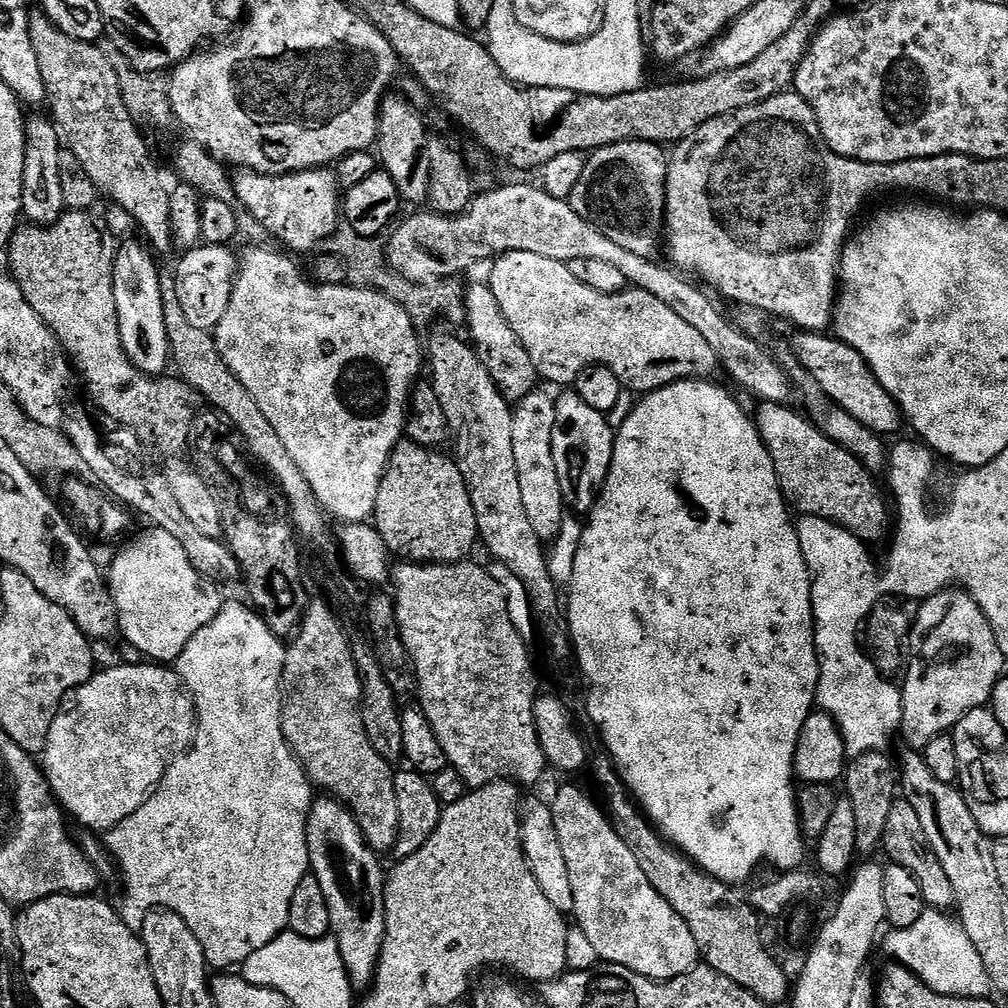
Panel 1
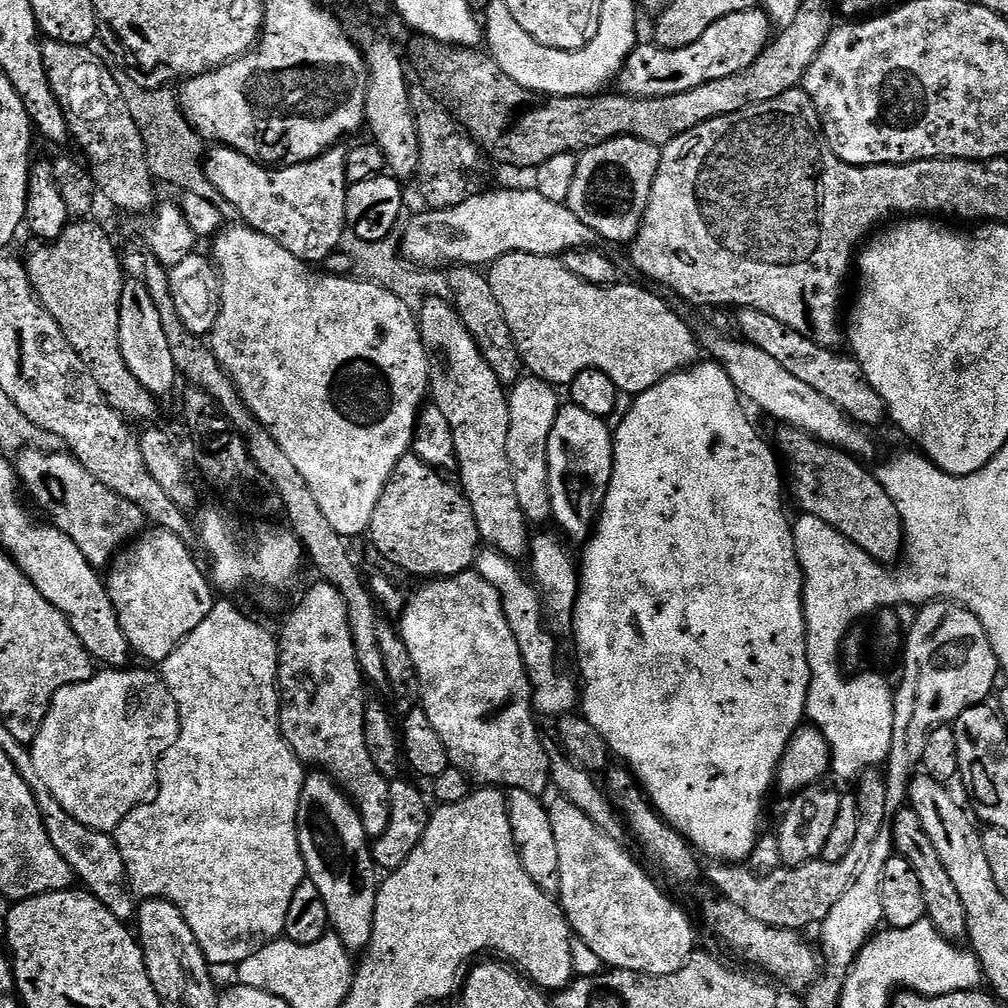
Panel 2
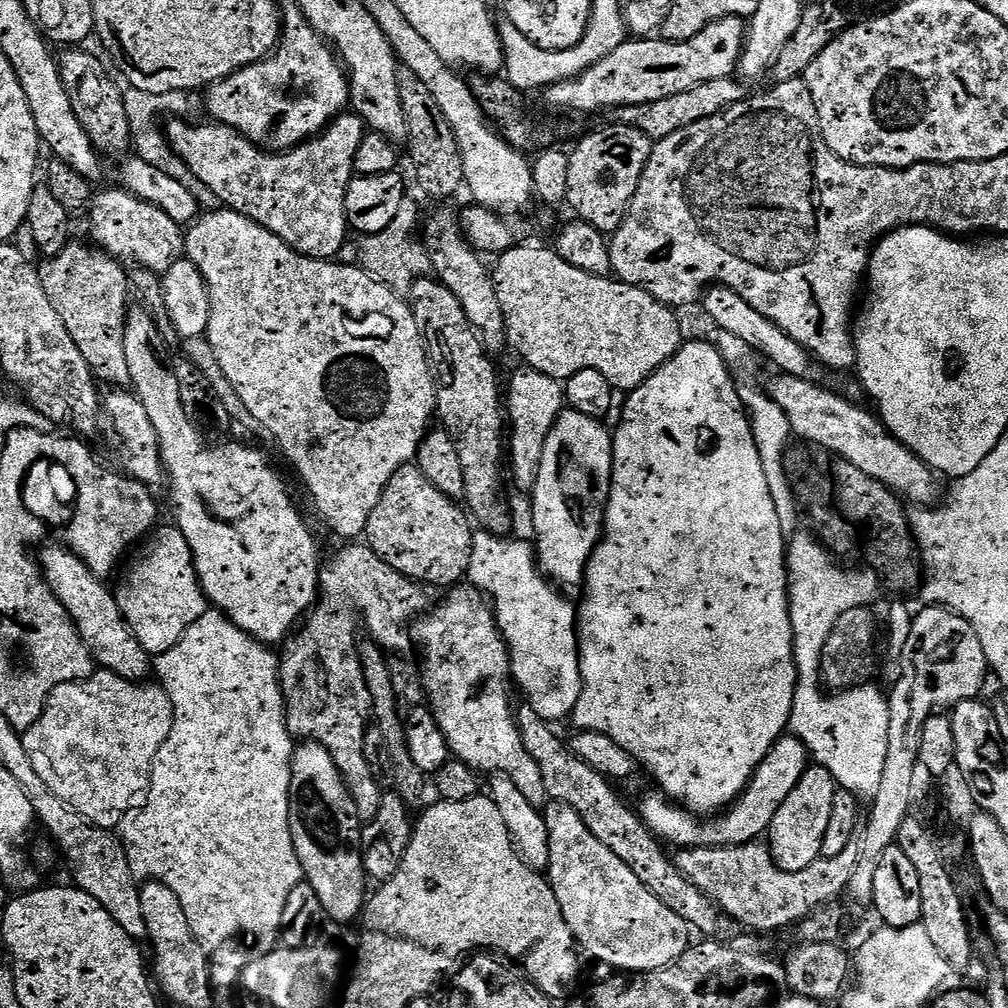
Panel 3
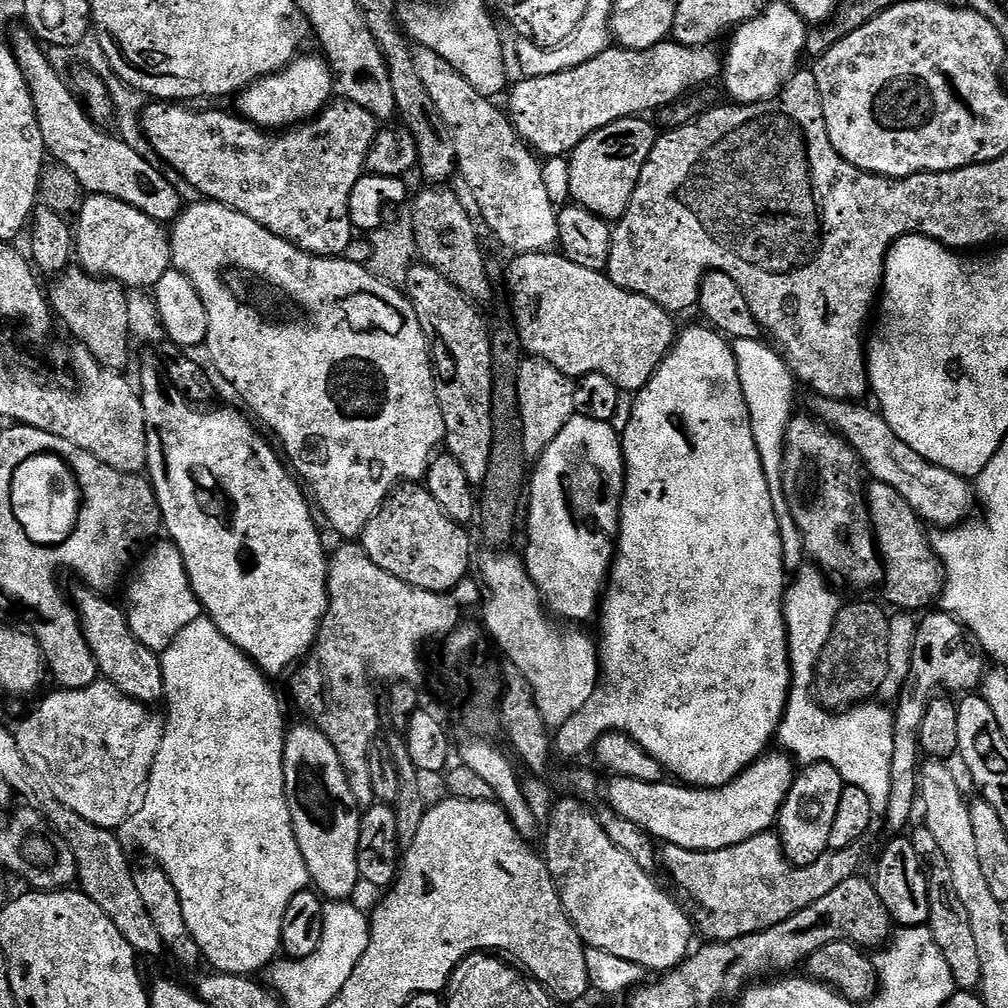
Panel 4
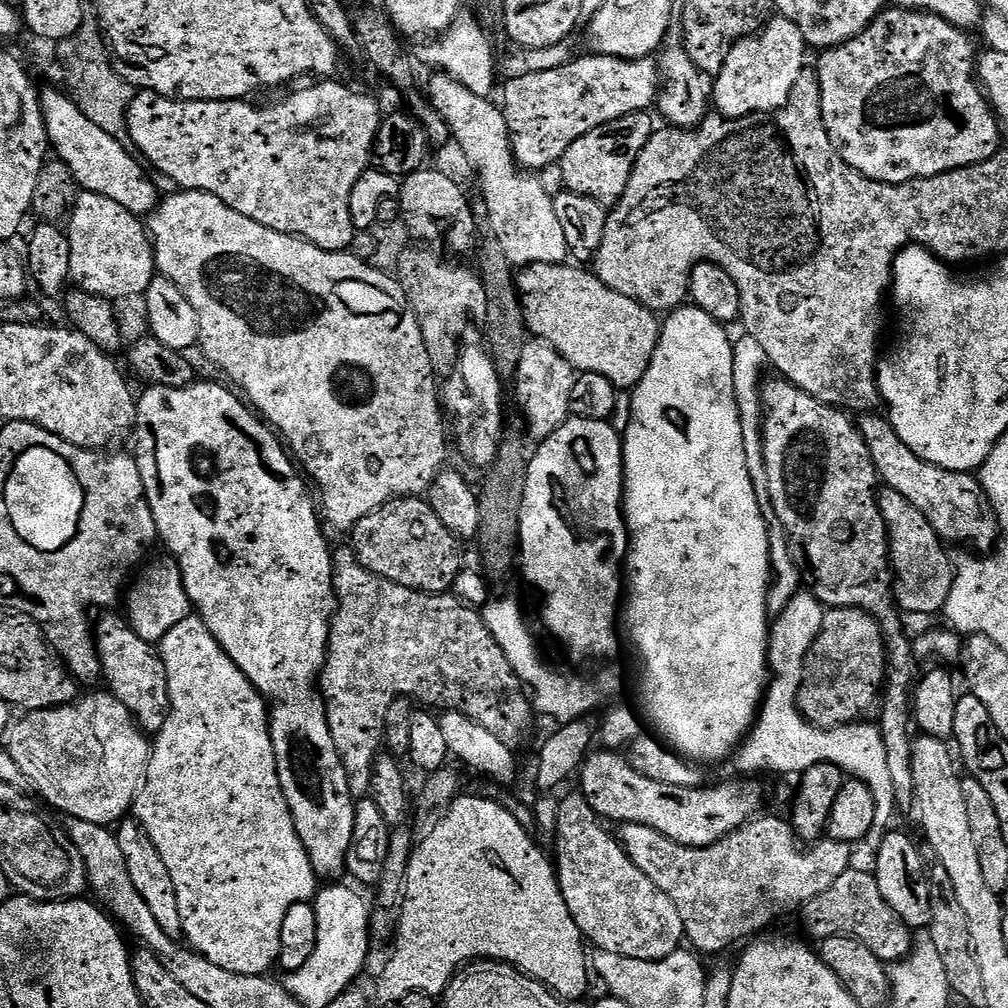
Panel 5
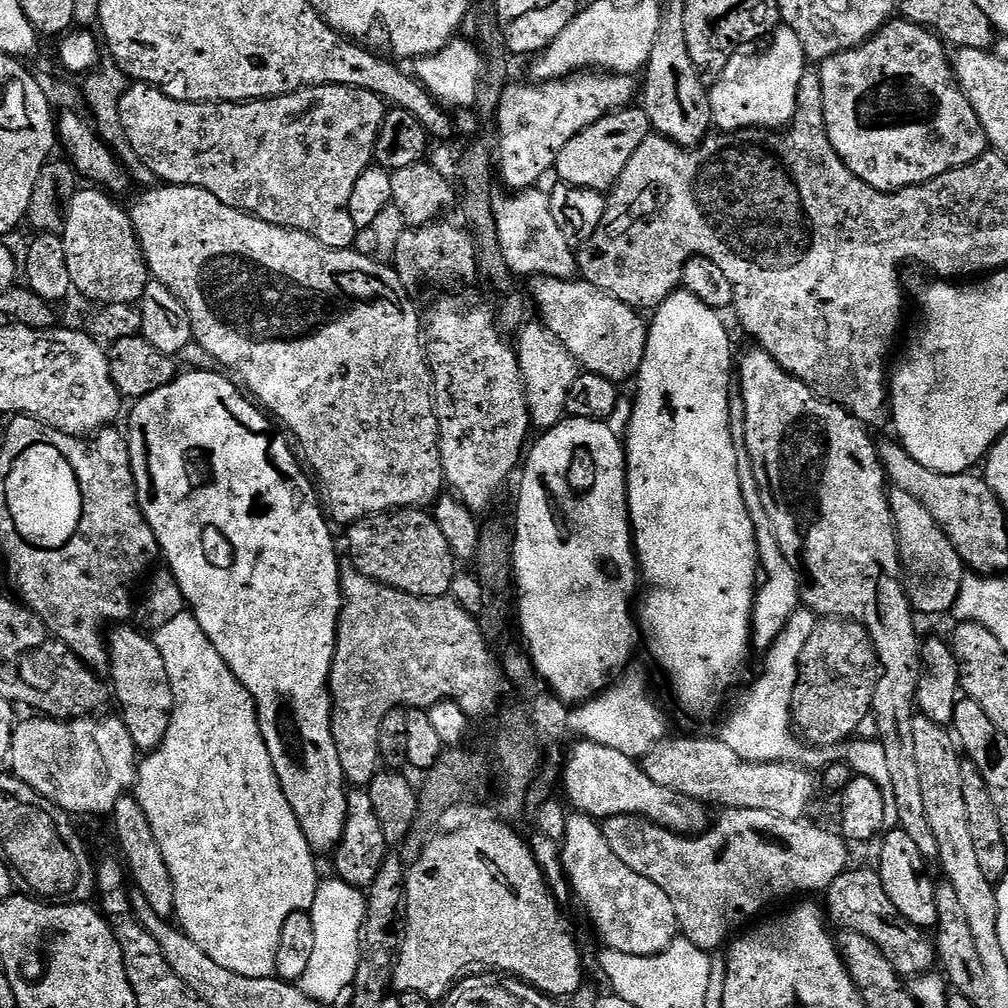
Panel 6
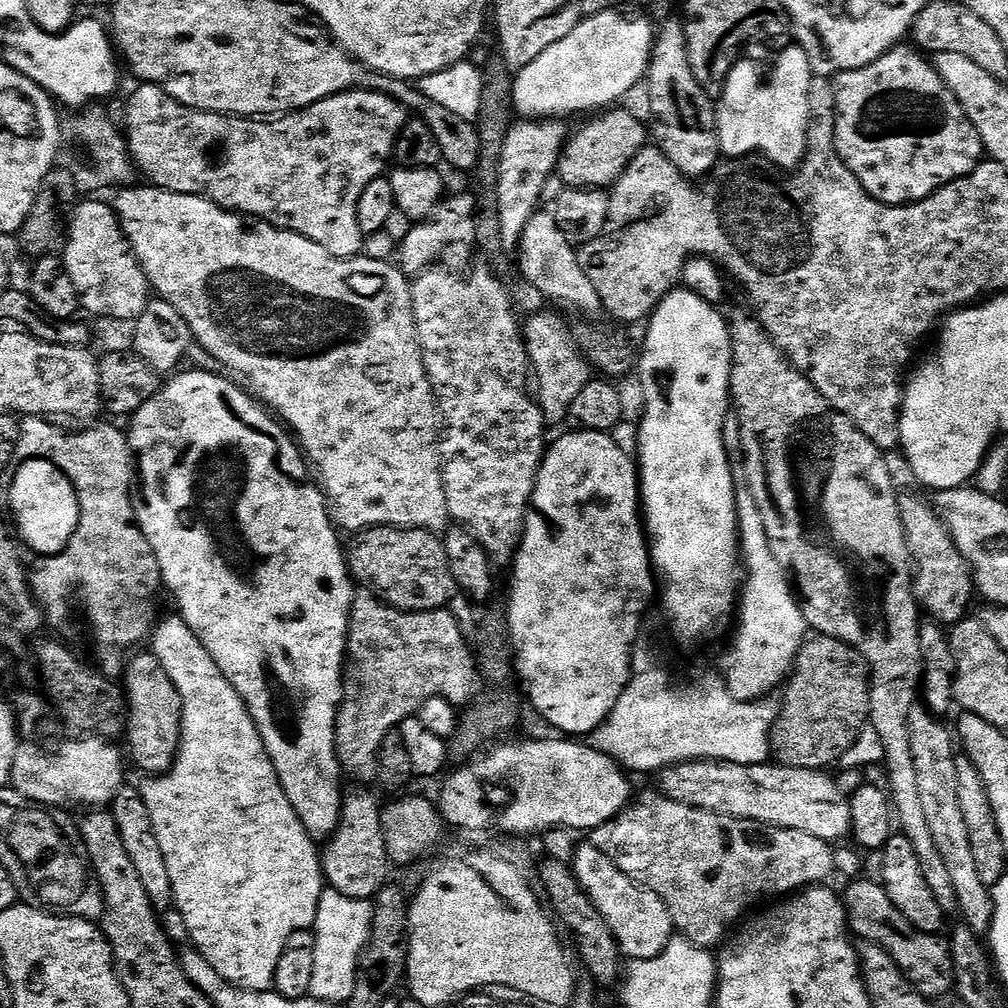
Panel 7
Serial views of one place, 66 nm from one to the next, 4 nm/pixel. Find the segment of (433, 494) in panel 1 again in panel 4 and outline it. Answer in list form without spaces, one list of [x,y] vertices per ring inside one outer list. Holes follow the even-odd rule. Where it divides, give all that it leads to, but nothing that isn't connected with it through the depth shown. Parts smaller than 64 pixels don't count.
[[[408,482],[397,487],[374,518],[370,518],[364,528],[362,543],[373,562],[394,574],[397,581],[448,594],[469,575],[468,567],[474,564],[468,531],[465,525],[456,524],[445,514],[427,488]]]

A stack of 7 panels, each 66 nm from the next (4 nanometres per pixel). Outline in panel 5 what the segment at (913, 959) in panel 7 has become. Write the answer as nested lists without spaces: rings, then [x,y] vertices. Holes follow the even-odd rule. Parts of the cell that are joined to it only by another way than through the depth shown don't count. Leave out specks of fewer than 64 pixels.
[[[848,868],[846,874],[841,874],[831,884],[830,890],[822,890],[818,898],[804,905],[803,916],[804,928],[813,936],[813,941],[819,942],[835,936],[854,938],[869,950],[874,950],[878,959],[888,966],[895,964],[897,960],[905,960],[914,947],[913,929],[902,922],[902,918],[894,914],[890,902],[882,898],[882,890],[878,890],[878,882],[871,872]]]

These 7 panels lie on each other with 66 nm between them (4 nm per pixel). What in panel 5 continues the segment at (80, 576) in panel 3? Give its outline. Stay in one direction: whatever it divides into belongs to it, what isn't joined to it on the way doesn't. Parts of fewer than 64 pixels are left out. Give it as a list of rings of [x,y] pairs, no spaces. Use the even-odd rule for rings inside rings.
[[[123,615],[104,616],[94,624],[96,649],[102,662],[103,683],[107,691],[130,710],[136,725],[145,733],[155,734],[162,730],[170,706],[170,682],[166,682],[166,666],[159,651],[143,641],[131,628]]]

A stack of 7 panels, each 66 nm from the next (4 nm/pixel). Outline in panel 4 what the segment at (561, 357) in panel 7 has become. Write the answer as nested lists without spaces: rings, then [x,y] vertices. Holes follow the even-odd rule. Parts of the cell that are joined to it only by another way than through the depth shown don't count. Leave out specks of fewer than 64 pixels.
[[[535,358],[522,360],[518,371],[518,406],[522,416],[522,446],[529,461],[539,461],[550,442],[558,438],[558,430],[562,430],[562,426],[566,426],[566,422],[570,422],[570,418],[576,415],[575,389],[576,380],[550,366],[550,362]]]

